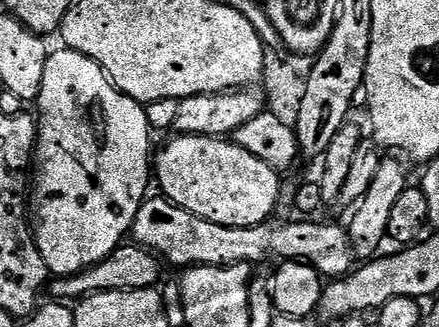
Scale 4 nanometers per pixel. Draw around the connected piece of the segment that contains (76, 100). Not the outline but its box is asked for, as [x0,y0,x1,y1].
[33,48,153,278]

